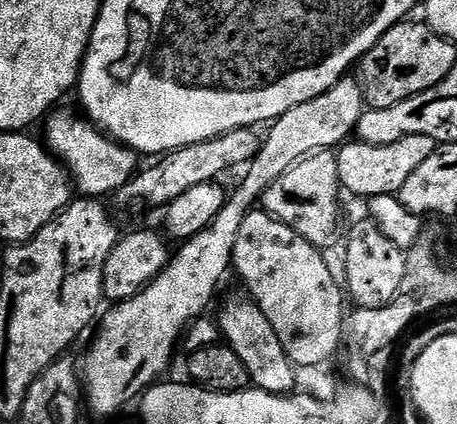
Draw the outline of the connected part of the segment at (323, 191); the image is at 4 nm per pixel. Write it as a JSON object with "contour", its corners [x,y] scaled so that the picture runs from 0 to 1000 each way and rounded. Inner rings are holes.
{"contour":[[[700,351],[665,370],[643,399],[630,399],[578,453],[575,500],[606,512],[626,535],[652,545],[661,564],[683,578],[709,583],[709,575],[735,550],[735,528],[744,521],[744,455],[748,439],[740,413],[735,361],[724,351]]]}

